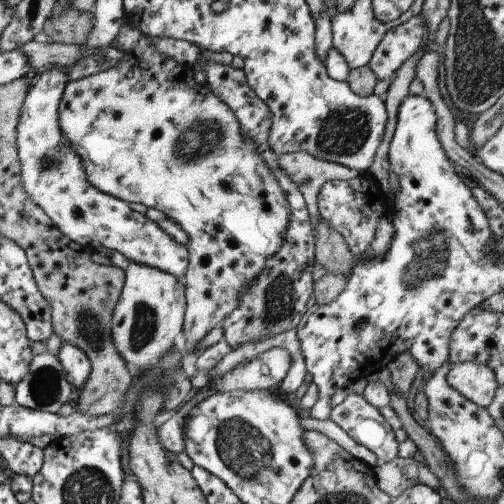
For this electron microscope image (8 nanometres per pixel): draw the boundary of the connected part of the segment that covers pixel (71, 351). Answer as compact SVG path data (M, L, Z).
M62 342L57 357L64 367L66 378L73 388L83 388L90 376L90 359L83 350L70 342Z

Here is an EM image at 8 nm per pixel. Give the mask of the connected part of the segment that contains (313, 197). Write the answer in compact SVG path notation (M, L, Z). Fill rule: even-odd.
M308 152L284 153L278 155L278 166L288 174L288 178L305 198L311 226L320 222L318 192L330 180L350 180L358 178L362 172L347 166L316 158Z

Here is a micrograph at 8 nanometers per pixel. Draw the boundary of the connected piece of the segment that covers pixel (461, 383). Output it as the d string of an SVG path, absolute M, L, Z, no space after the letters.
M476 362L451 364L446 382L456 392L463 394L464 398L482 408L490 406L499 388L494 370L486 364L476 364Z

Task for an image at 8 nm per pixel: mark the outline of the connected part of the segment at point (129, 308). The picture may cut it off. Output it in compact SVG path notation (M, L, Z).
M105 247L93 249L92 260L102 265L117 266L125 272L120 300L112 313L112 342L116 350L127 365L132 364L139 372L156 366L172 350L176 336L183 330L186 308L184 281L160 268L132 262L118 250Z

